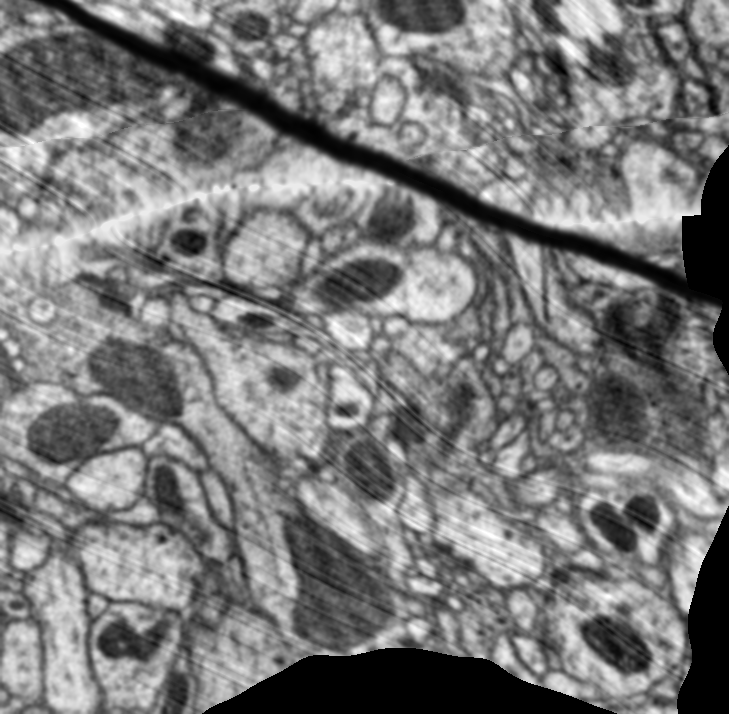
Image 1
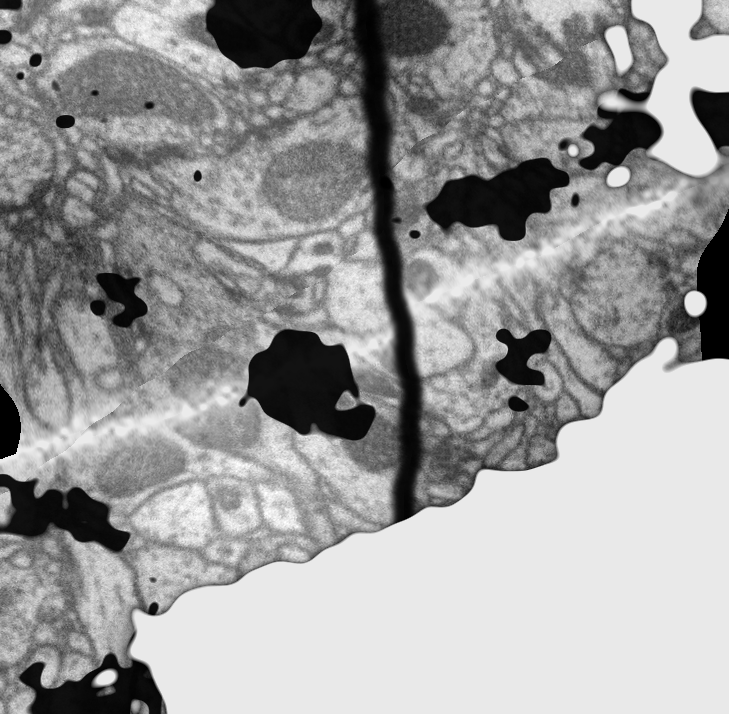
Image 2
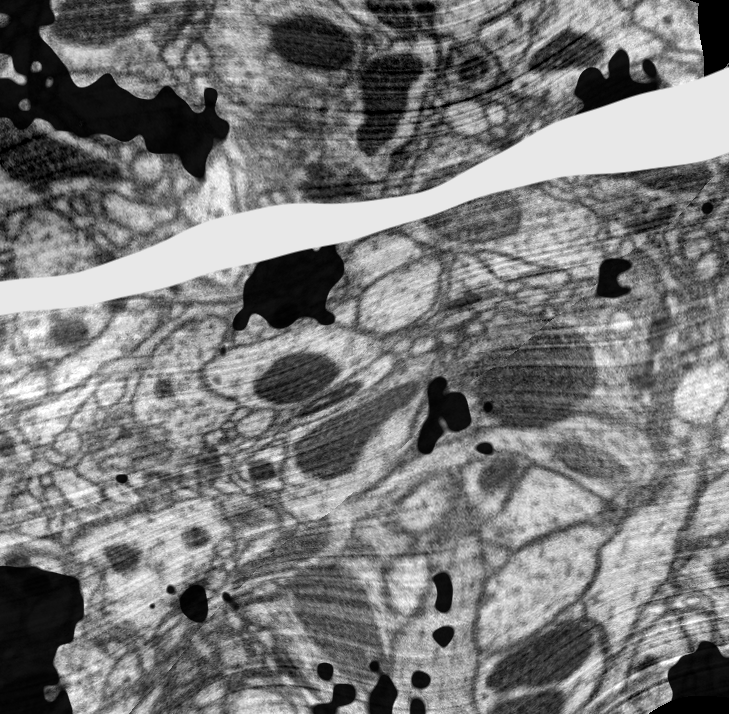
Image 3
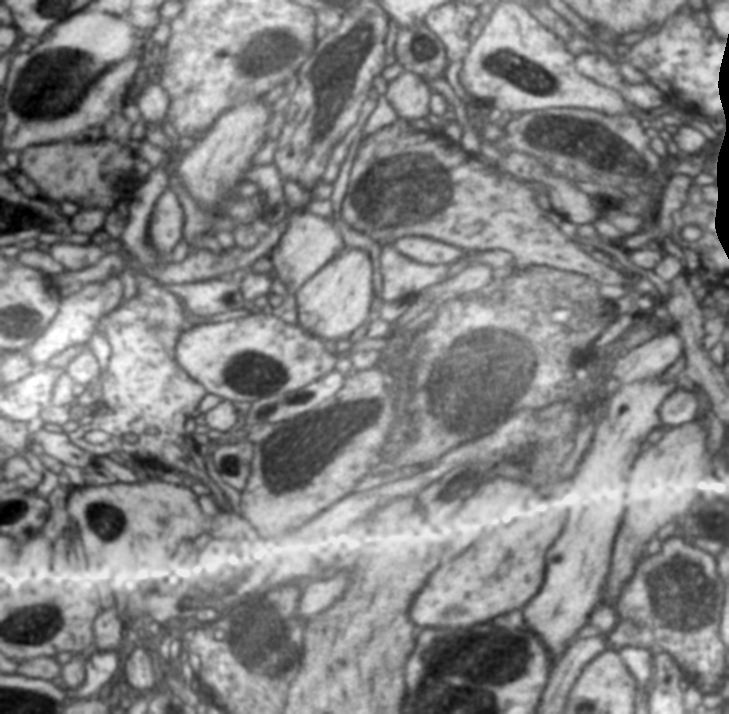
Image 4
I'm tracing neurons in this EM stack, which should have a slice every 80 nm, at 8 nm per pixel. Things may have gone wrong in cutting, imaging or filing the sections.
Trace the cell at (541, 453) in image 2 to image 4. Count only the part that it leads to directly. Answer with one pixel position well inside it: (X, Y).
(147, 387)

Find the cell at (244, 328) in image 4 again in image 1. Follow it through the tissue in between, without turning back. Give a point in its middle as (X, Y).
(374, 283)

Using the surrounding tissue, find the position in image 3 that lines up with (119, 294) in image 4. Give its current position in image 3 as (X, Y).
(174, 313)

